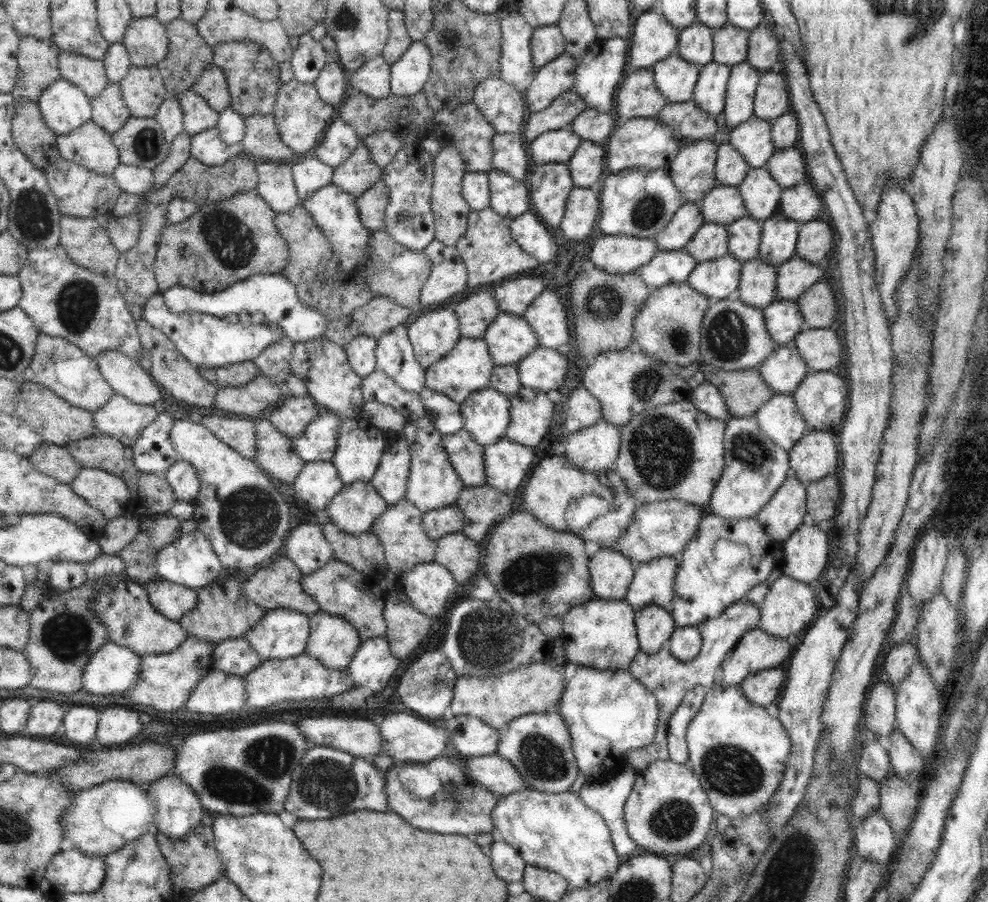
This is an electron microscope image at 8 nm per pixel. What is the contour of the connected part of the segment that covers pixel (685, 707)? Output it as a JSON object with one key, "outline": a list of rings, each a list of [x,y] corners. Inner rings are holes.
{"outline":[[[701,684],[688,690],[668,720],[667,745],[669,759],[681,765],[687,765],[689,760],[686,730],[692,718],[696,716],[706,695],[706,688]]]}

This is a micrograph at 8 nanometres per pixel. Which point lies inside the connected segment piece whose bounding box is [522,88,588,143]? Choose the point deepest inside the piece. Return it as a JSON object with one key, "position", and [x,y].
{"position":[559,115]}

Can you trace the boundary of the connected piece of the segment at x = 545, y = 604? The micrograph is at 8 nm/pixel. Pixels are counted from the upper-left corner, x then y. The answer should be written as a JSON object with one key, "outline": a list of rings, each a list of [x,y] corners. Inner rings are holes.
{"outline":[[[530,512],[513,513],[500,521],[494,528],[494,532],[488,538],[486,544],[486,556],[484,556],[484,568],[486,577],[496,588],[499,598],[508,602],[520,616],[524,616],[528,622],[536,624],[546,636],[551,640],[561,638],[562,624],[566,612],[568,612],[568,604],[552,604],[552,588],[556,588],[556,578],[566,572],[566,570],[588,570],[589,557],[584,551],[584,540],[578,537],[574,532],[566,529],[557,531],[548,528],[542,524],[540,520],[536,520]]]}

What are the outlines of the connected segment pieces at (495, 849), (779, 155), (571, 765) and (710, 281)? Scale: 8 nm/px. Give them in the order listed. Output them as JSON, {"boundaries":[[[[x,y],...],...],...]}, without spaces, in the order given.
{"boundaries":[[[[504,840],[494,841],[490,848],[490,858],[494,872],[507,883],[523,880],[527,862]]],[[[797,146],[775,148],[772,156],[768,159],[766,169],[776,180],[776,184],[783,189],[809,180],[805,157]]],[[[536,712],[512,720],[500,733],[496,753],[512,763],[531,790],[556,794],[567,792],[579,775],[568,727],[556,712]]],[[[730,254],[699,262],[686,282],[708,299],[728,299],[738,289],[741,265]]]]}

